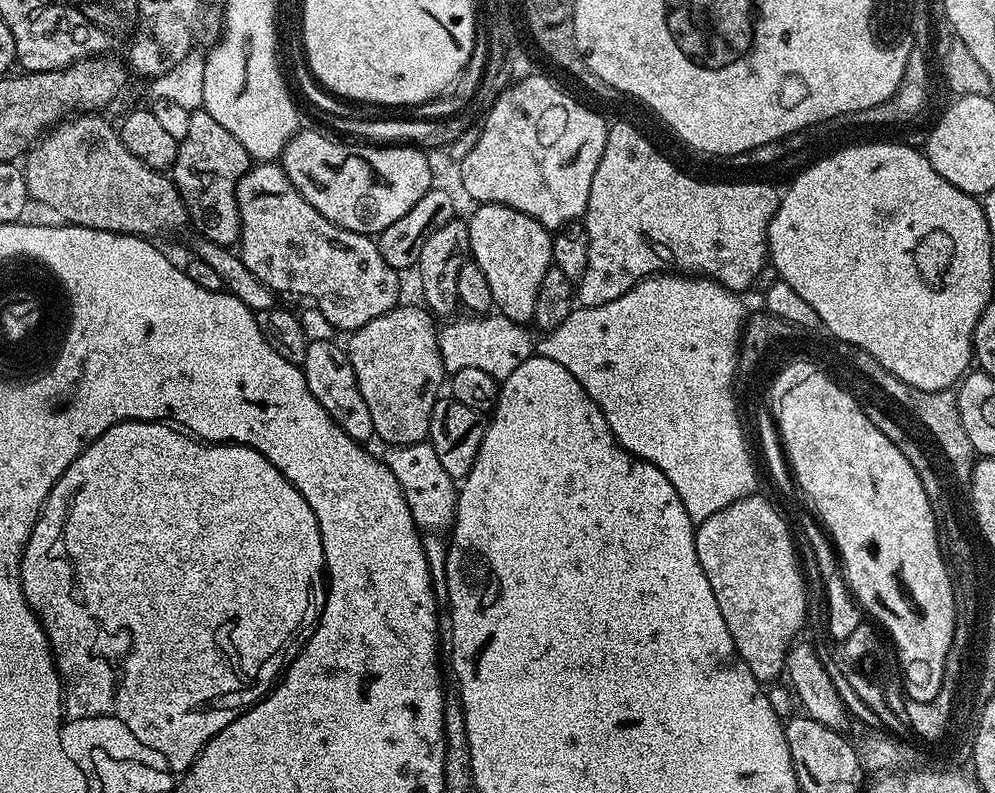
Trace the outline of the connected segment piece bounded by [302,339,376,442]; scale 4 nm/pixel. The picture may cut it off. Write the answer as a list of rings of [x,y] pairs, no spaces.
[[[313,339],[306,350],[306,358],[302,365],[306,386],[310,386],[310,394],[318,398],[322,410],[334,418],[350,438],[361,442],[368,442],[368,439],[376,436],[373,419],[370,418],[369,407],[362,398],[362,393],[358,388],[358,380],[355,378],[354,366],[351,365],[347,351],[336,344],[331,344],[328,340]]]

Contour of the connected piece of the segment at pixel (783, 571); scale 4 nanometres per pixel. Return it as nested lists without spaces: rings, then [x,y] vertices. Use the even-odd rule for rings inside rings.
[[[753,494],[726,506],[718,514],[701,520],[695,525],[696,557],[706,570],[706,578],[710,578],[710,586],[714,590],[714,598],[718,598],[718,610],[722,610],[722,618],[726,618],[726,630],[730,630],[730,638],[734,638],[736,652],[750,666],[750,674],[768,686],[785,675],[788,652],[797,643],[800,627],[805,627],[808,614],[808,590],[804,582],[802,565],[798,559],[797,541],[792,541],[792,532],[780,512],[760,494]]]

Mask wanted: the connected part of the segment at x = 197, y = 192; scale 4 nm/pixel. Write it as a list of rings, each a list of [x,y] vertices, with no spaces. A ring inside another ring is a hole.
[[[203,110],[192,112],[190,128],[184,140],[179,141],[176,149],[176,163],[170,169],[170,175],[185,208],[191,227],[196,227],[203,239],[232,246],[240,239],[240,215],[236,201],[236,183],[248,173],[250,158],[219,122],[214,122],[210,114]]]

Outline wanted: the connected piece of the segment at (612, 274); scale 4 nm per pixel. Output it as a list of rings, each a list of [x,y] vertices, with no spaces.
[[[626,121],[609,123],[606,150],[602,150],[602,162],[598,162],[598,170],[594,170],[594,182],[590,185],[590,202],[586,206],[582,223],[590,238],[590,262],[587,263],[586,274],[575,285],[574,296],[583,307],[602,306],[630,290],[640,280],[657,274],[695,274],[707,276],[709,280],[717,280],[732,292],[743,293],[743,288],[751,289],[765,265],[769,263],[768,227],[780,205],[781,193],[776,192],[772,184],[707,184],[704,180],[695,180],[687,176],[680,168],[675,168],[638,129]]]

